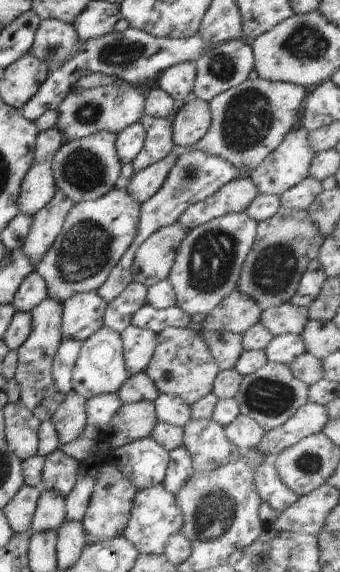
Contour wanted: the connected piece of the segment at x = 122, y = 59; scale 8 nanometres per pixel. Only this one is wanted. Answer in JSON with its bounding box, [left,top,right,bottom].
[20,30,215,121]

